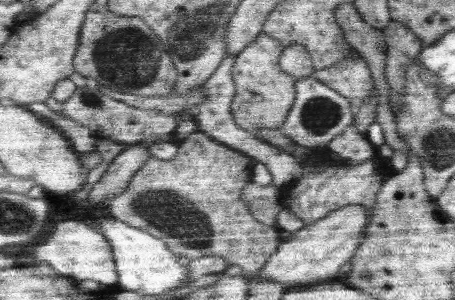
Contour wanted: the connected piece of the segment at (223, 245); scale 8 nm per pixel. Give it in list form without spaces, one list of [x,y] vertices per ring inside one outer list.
[[[203,132],[192,133],[188,139],[179,142],[178,147],[177,154],[168,161],[148,158],[134,173],[128,185],[125,185],[122,193],[106,200],[108,213],[112,218],[162,239],[178,257],[193,260],[206,256],[223,256],[230,266],[240,267],[242,276],[250,278],[250,275],[256,275],[279,249],[282,240],[279,237],[280,230],[276,226],[260,223],[242,200],[244,186],[253,176],[250,175],[252,159],[244,152],[212,140]]]

